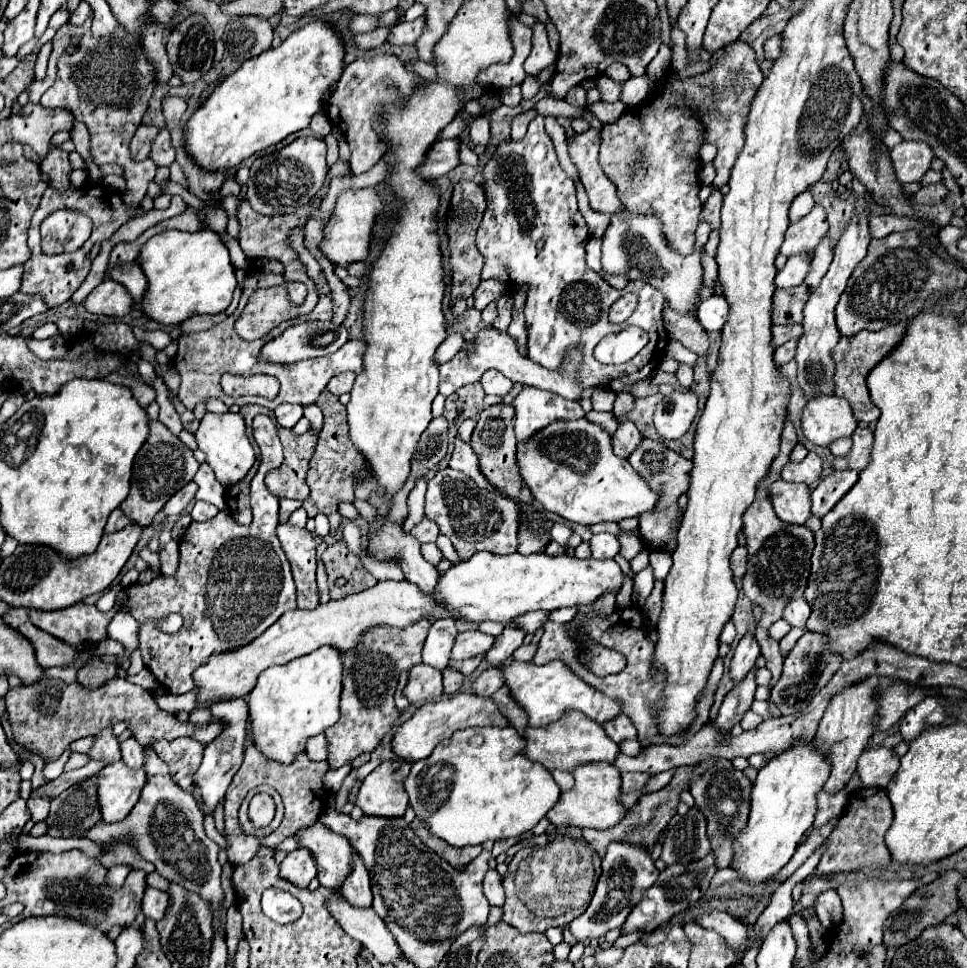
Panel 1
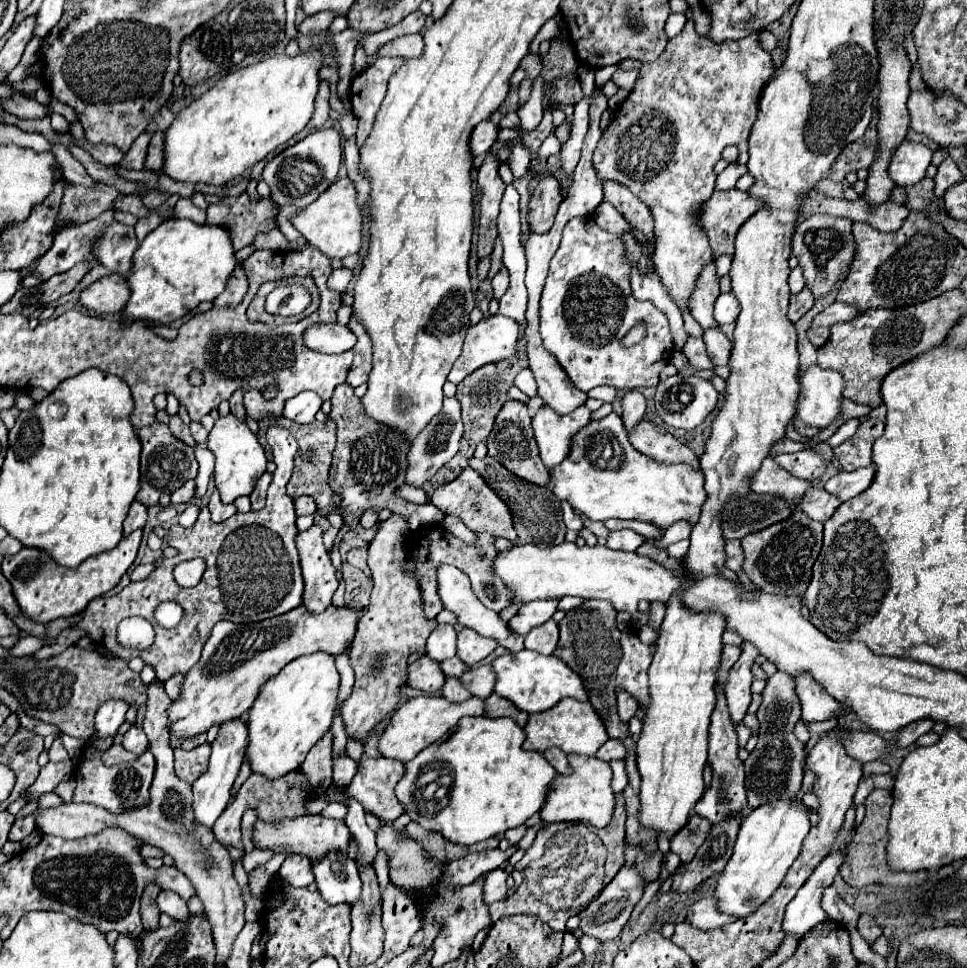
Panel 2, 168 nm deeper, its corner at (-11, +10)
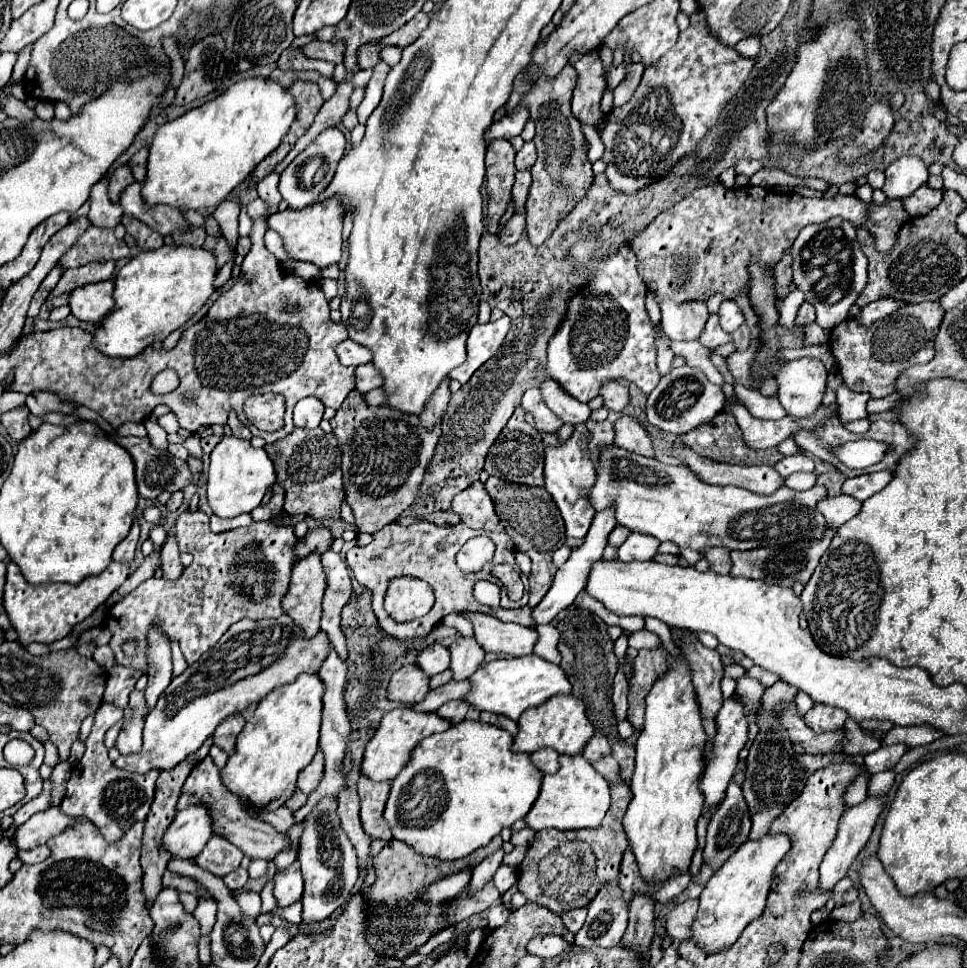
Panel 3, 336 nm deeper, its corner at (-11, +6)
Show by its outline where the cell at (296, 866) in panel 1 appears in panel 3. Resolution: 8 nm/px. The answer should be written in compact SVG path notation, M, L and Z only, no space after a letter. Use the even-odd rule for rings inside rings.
M295 861L291 867L287 867L283 873L275 877L275 897L277 905L285 907L295 901L299 901L303 895L303 877L299 873L299 863Z

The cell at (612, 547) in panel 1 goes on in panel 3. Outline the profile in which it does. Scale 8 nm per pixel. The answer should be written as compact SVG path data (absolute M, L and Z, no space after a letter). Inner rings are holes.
M631 533L627 541L617 549L621 561L651 561L657 553L659 541L643 533Z

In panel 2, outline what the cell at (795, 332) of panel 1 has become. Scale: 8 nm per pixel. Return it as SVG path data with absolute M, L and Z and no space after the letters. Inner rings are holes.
M831 303L827 309L823 309L815 319L813 319L813 327L823 325L823 327L831 327L835 323L843 323L843 321L851 321L855 317L859 317L861 311L855 309L853 305L843 305L843 303Z

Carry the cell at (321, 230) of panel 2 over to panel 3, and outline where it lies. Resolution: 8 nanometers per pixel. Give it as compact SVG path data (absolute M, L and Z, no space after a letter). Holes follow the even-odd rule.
M329 197L325 201L309 205L307 209L301 209L299 213L295 213L293 209L277 211L267 219L267 225L283 237L285 249L297 261L311 261L311 263L315 263L317 267L323 269L323 267L329 267L329 265L333 265L341 259L343 217L345 217L343 203L337 197Z

